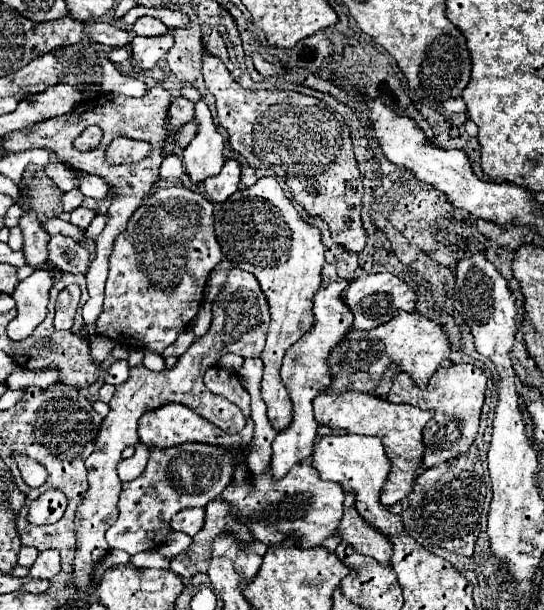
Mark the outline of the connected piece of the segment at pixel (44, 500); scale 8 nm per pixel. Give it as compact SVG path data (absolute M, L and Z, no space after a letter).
M49 489L30 503L28 517L36 525L56 523L66 511L66 496L59 490Z

